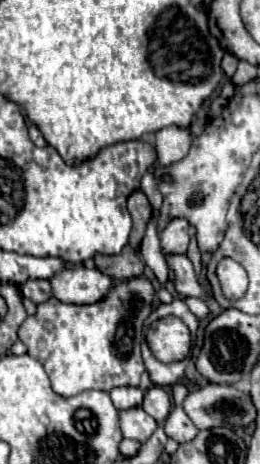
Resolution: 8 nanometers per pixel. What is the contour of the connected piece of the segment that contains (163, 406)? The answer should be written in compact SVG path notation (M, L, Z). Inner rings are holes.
M152 385L152 387L144 393L142 409L144 409L148 415L152 415L158 423L162 423L162 421L168 417L168 411L170 411L170 397L168 397L168 393L166 393L162 387Z

